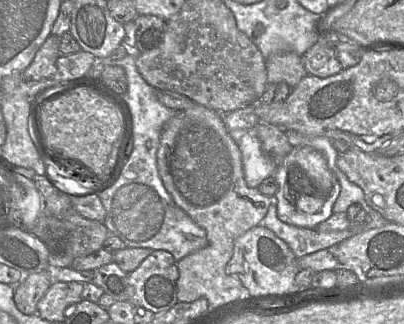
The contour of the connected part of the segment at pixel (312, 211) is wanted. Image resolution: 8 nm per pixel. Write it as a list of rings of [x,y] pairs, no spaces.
[[[307,146],[294,147],[277,165],[272,177],[278,184],[274,196],[277,216],[286,224],[316,229],[334,213],[333,205],[339,196],[340,185],[328,168],[324,155],[318,150]]]

